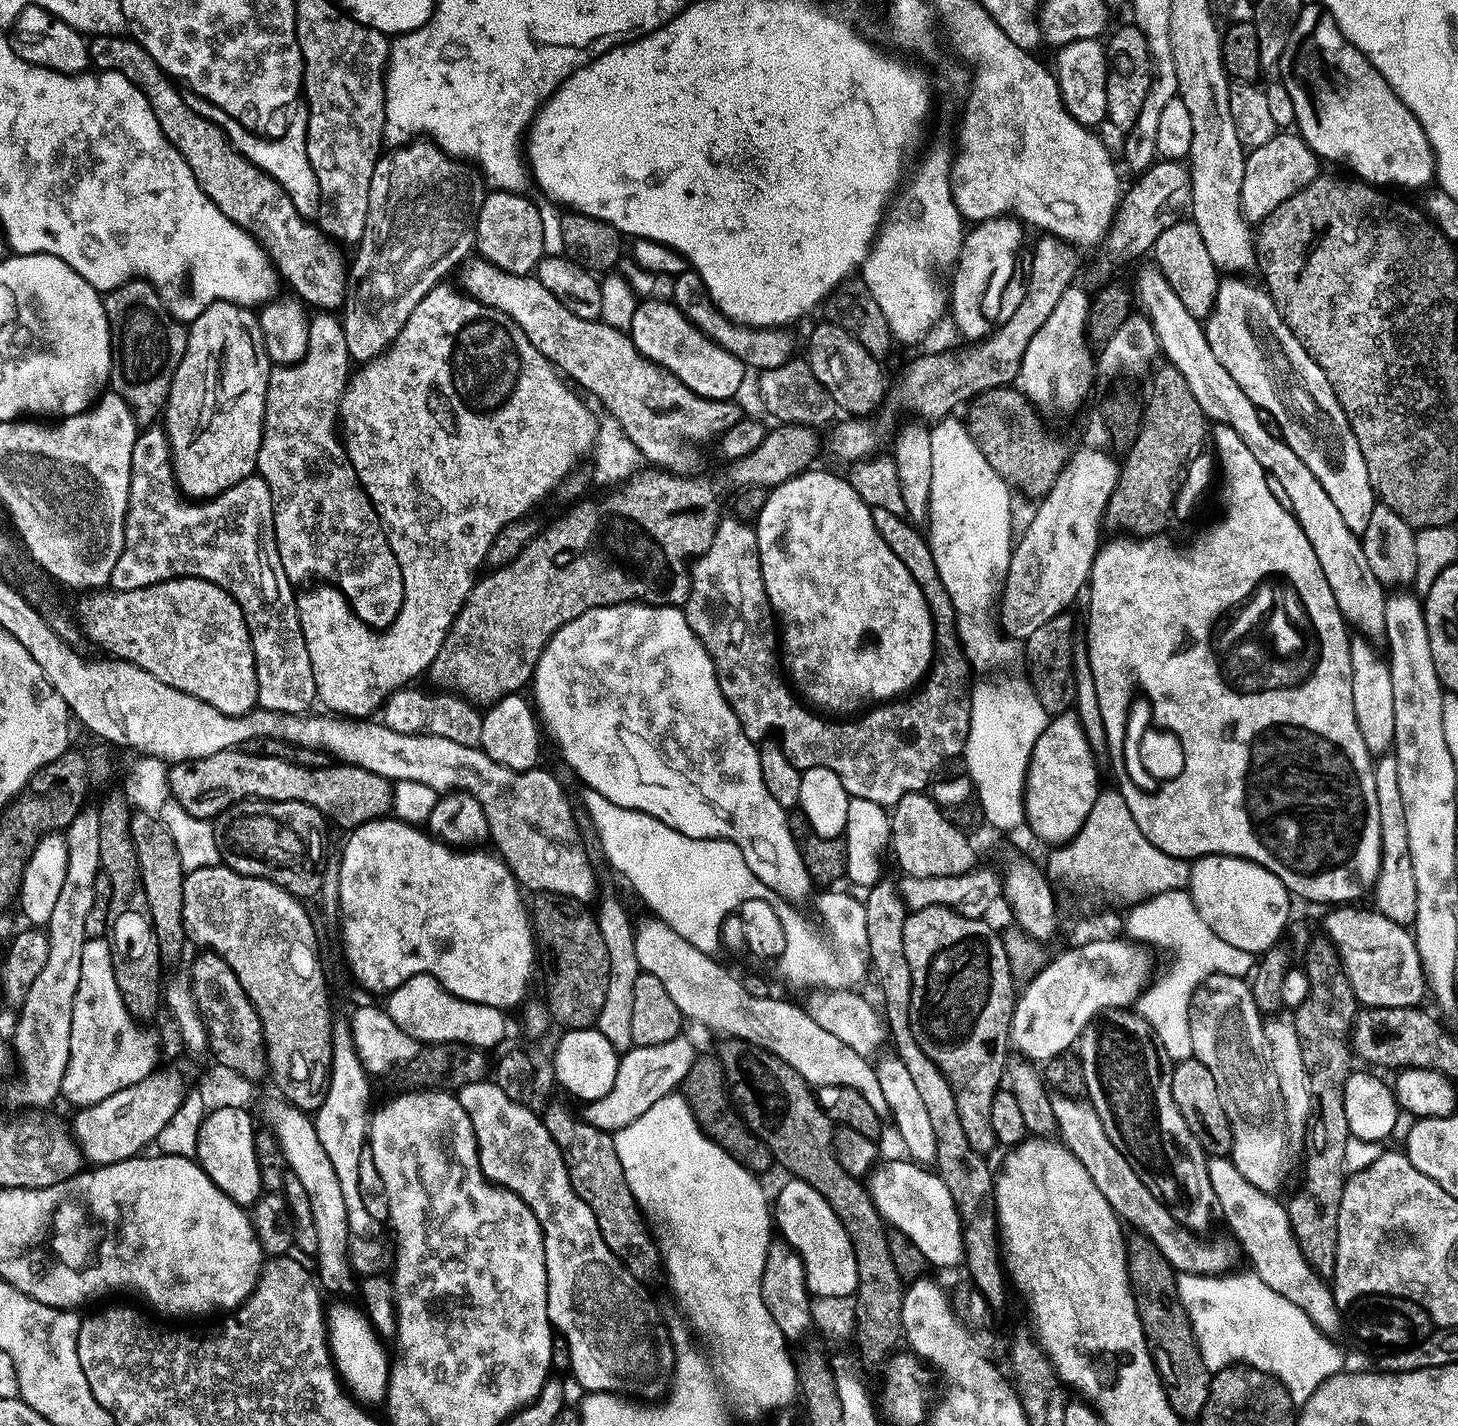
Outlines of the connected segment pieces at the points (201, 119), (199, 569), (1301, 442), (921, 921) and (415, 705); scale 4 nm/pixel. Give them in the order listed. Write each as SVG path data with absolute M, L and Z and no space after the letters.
M127 35L97 36L88 45L91 63L102 72L117 72L126 78L134 86L146 94L150 102L150 110L154 110L154 118L158 118L158 126L162 126L162 134L166 134L169 142L175 146L186 158L198 186L212 199L214 206L230 218L242 230L246 230L256 239L256 243L268 253L268 259L274 265L275 271L284 275L284 280L293 288L295 295L305 305L313 304L316 310L323 310L332 314L343 309L344 299L348 296L348 282L346 273L346 260L340 257L341 249L333 241L329 240L315 223L309 222L294 206L292 199L284 193L276 180L272 179L261 170L256 168L247 160L238 149L234 148L217 124L212 123L207 115L199 116L194 109L188 105L189 97L158 67L154 58L136 40Z
M153 426L145 428L137 435L134 446L134 462L132 463L132 481L130 482L130 506L128 507L128 521L124 529L126 530L126 542L124 543L124 553L122 558L118 558L118 566L114 566L114 574L110 585L113 592L129 592L130 590L142 590L155 584L165 584L168 580L181 580L189 576L205 580L211 584L218 585L222 590L226 590L242 606L242 614L246 614L246 626L250 630L250 638L254 646L256 655L256 673L258 674L258 690L260 691L259 707L265 712L274 712L277 716L303 716L311 713L312 707L317 707L318 697L316 694L316 683L314 682L314 666L310 666L310 650L306 646L306 638L302 630L300 621L300 605L294 586L286 578L286 570L280 561L280 555L276 549L276 527L274 526L274 510L272 509L272 495L270 486L259 474L246 478L238 482L230 490L226 490L215 500L207 502L188 502L180 504L182 493L176 482L176 472L172 469L172 447L168 441L168 433L163 427Z
M1226 279L1219 285L1216 302L1210 309L1210 315L1206 320L1206 331L1210 350L1214 350L1214 358L1226 366L1230 378L1242 386L1246 398L1254 402L1254 406L1262 411L1273 414L1281 427L1281 437L1306 462L1310 474L1318 478L1322 484L1322 490L1330 496L1330 502L1338 506L1338 514L1342 514L1342 522L1350 526L1350 530L1357 534L1363 534L1368 525L1368 519L1372 511L1378 506L1376 491L1372 489L1370 482L1370 470L1366 470L1366 458L1362 458L1362 450L1358 446L1358 438L1354 438L1354 430L1326 378L1326 374L1306 354L1302 342L1294 338L1290 326L1282 318L1278 306L1272 301L1271 296L1263 287L1255 288L1244 280Z
M931 908L921 912L911 913L904 927L904 941L906 942L906 962L910 962L910 974L912 975L912 1005L910 1006L910 1022L914 1026L914 1034L918 1038L918 1046L926 1050L929 1058L942 1070L942 1074L950 1082L950 1086L956 1095L958 1102L958 1118L962 1118L962 1127L966 1129L966 1138L970 1138L970 1146L974 1150L991 1154L998 1148L996 1135L994 1134L994 1122L990 1122L990 1110L993 1109L994 1098L1001 1091L1006 1080L1006 1069L1009 1067L1008 1052L1010 1053L1010 1037L1012 1034L1012 1019L1016 1013L1018 999L1017 977L1014 975L1014 965L1010 959L1009 949L1000 941L1000 936L988 925L987 919L971 920L962 914L958 914L949 908Z
M409 686L399 692L393 692L388 697L382 709L382 723L385 728L394 730L403 736L450 738L450 742L458 742L462 746L480 747L484 718L477 705L473 704L471 700L465 700L459 694L427 696L418 689L419 687Z

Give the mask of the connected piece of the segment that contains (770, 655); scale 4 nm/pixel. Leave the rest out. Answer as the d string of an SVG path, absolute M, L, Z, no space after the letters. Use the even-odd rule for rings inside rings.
M735 518L721 519L714 534L714 546L710 546L708 553L691 567L692 593L686 605L686 615L690 624L694 624L690 630L698 630L698 634L708 640L708 652L714 652L712 661L720 689L740 719L741 730L754 742L764 742L769 739L766 730L774 726L780 728L782 734L778 743L789 762L803 774L812 768L812 720L817 713L805 707L790 686L782 686L786 678L776 678L782 671L778 663L778 634L770 634L770 640L764 636L764 646L758 642L764 604L768 600L768 595L762 594L766 586L762 576L758 576L758 568L762 568L762 562L755 527ZM764 694L766 708L756 708Z

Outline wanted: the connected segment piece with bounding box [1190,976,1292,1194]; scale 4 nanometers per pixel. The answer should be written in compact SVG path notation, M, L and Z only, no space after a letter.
M1212 976L1194 994L1190 1014L1190 1038L1192 1055L1214 1074L1224 1103L1228 1106L1228 1117L1232 1127L1233 1166L1258 1191L1269 1194L1279 1193L1279 1188L1288 1180L1292 1168L1292 1148L1288 1145L1290 1123L1286 1114L1286 1102L1282 1098L1282 1086L1272 1071L1272 1051L1268 1045L1268 1035L1264 1029L1266 1020L1255 1004L1252 985L1239 976Z

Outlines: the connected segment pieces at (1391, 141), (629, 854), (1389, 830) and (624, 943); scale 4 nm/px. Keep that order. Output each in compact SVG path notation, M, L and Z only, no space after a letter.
M1317 2L1302 8L1283 63L1282 83L1290 90L1290 98L1294 98L1298 135L1321 161L1333 160L1336 164L1345 164L1352 171L1349 173L1373 186L1393 184L1396 188L1427 189L1427 184L1437 179L1436 150L1426 130L1388 84L1388 79L1344 37L1328 8Z
M585 791L584 804L588 807L588 816L596 827L596 836L604 847L604 856L632 883L632 888L653 908L655 915L666 921L675 932L686 942L693 944L708 956L716 956L721 951L721 936L723 934L724 915L729 909L749 900L749 897L767 897L778 910L779 920L788 932L788 946L785 952L786 960L782 964L786 976L790 976L788 984L798 988L816 988L812 990L825 990L828 992L848 992L862 983L871 971L872 955L870 954L869 923L866 917L865 903L840 890L828 890L816 902L823 918L832 925L836 931L836 944L846 955L846 960L840 958L837 952L818 934L815 926L796 908L791 901L781 898L776 892L770 890L746 866L746 858L742 858L742 850L725 840L691 840L678 834L670 826L660 820L650 818L641 812L626 810L622 806L614 806L602 794Z
M1387 754L1375 761L1376 785L1378 786L1378 810L1380 811L1383 842L1383 861L1380 878L1374 889L1375 911L1381 912L1390 922L1405 926L1416 923L1418 910L1418 884L1414 882L1412 859L1408 857L1406 834L1406 806L1402 806L1402 786L1398 780L1398 762L1395 755Z
M608 900L598 908L598 919L602 938L606 938L606 950L610 950L610 990L606 990L606 1006L602 1006L602 1018L598 1025L601 1032L623 1054L633 1047L634 988L641 976L638 952L636 950L636 929L634 920L616 900Z

